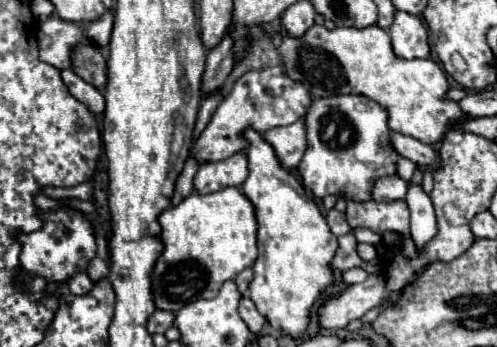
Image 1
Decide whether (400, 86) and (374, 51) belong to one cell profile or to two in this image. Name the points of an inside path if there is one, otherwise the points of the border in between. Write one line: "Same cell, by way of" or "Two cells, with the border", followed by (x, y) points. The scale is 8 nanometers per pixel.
Same cell, by way of (387, 68), (375, 60)

